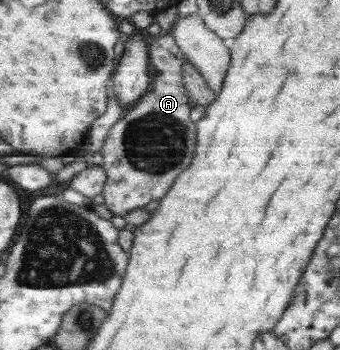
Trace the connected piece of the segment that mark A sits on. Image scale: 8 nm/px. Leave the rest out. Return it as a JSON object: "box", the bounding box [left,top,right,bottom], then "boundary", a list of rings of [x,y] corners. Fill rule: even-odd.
{"box":[100,33,197,218],"boundary":[[[167,33],[163,36],[160,36],[156,40],[151,43],[151,65],[155,67],[155,78],[152,82],[152,88],[149,90],[147,95],[143,97],[136,105],[130,107],[130,110],[124,112],[122,117],[110,128],[104,144],[100,149],[100,153],[102,153],[103,161],[101,165],[107,171],[107,184],[105,185],[104,191],[102,193],[103,199],[105,200],[105,206],[114,216],[121,216],[125,218],[128,213],[132,210],[143,208],[148,205],[148,203],[152,203],[154,200],[161,200],[167,193],[170,191],[170,188],[174,185],[176,178],[182,173],[182,171],[186,171],[190,164],[192,163],[192,159],[196,155],[197,150],[197,122],[192,121],[190,119],[190,113],[192,113],[192,105],[194,102],[189,97],[187,93],[187,89],[185,88],[185,79],[183,74],[183,65],[185,61],[188,60],[186,54],[183,52],[183,49],[176,43],[176,38],[171,34]]]}

